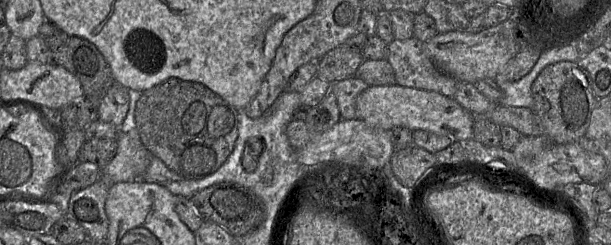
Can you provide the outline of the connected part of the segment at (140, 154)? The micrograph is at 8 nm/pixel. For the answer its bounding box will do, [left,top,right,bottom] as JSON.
[100,129,153,186]

